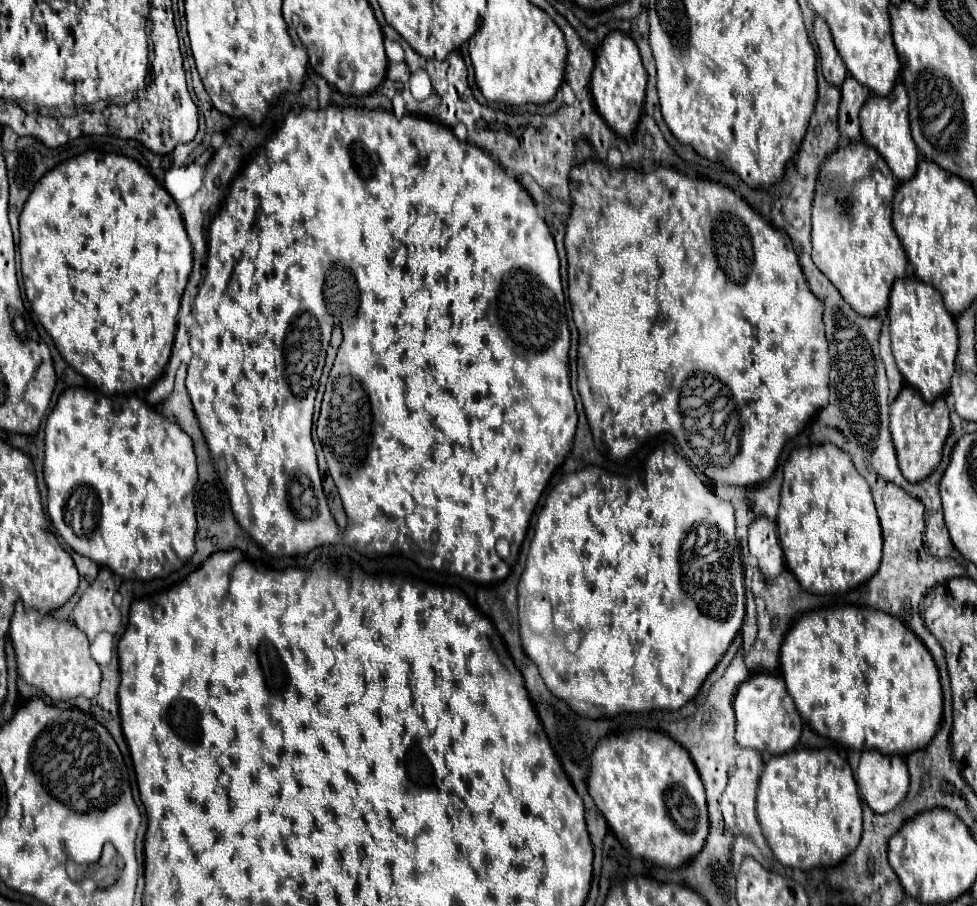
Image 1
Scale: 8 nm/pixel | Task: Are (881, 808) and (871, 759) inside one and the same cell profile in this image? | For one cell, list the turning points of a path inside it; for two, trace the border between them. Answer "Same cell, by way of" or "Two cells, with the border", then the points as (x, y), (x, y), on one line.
Same cell, by way of (880, 807), (868, 789)

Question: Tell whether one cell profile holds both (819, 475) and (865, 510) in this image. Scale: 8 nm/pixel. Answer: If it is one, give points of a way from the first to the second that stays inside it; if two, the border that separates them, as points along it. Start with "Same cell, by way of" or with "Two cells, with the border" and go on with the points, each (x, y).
Same cell, by way of (866, 506)

